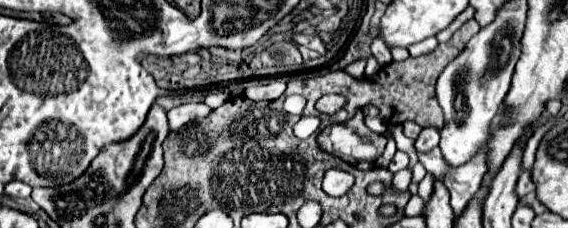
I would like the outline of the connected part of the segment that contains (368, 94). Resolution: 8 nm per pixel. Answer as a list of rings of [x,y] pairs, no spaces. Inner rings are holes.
[[[475,19],[467,21],[447,43],[441,43],[433,53],[429,55],[421,55],[421,57],[409,57],[401,63],[389,63],[387,67],[383,67],[379,73],[375,73],[371,79],[365,81],[355,81],[351,75],[347,75],[345,71],[331,71],[327,75],[317,75],[313,79],[291,79],[287,85],[285,95],[293,95],[299,93],[307,99],[307,107],[303,111],[303,115],[317,115],[321,117],[321,123],[325,127],[333,125],[333,123],[345,123],[355,115],[355,109],[363,107],[370,103],[380,110],[381,118],[387,123],[403,123],[405,119],[411,117],[411,121],[419,123],[421,127],[433,125],[433,127],[443,127],[443,111],[437,103],[437,95],[435,95],[435,81],[439,77],[439,73],[445,69],[445,65],[449,61],[453,61],[467,45],[467,41],[479,31],[479,23]],[[327,93],[339,93],[347,97],[347,105],[337,111],[335,115],[321,115],[315,111],[315,103],[319,97],[327,95]]]

